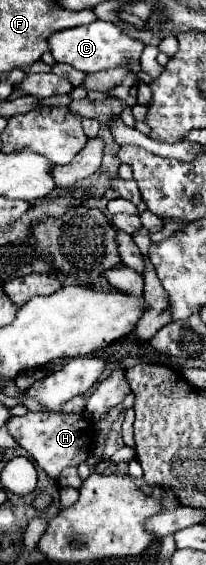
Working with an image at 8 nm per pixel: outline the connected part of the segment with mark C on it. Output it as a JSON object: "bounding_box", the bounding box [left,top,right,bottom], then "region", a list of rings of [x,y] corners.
{"bounding_box":[47,21,141,73],"region":[[[93,21],[85,27],[57,31],[49,37],[47,45],[49,45],[49,51],[55,59],[55,63],[73,65],[75,69],[79,69],[83,73],[95,73],[95,71],[103,71],[109,67],[117,67],[117,65],[125,63],[127,57],[139,53],[139,49],[141,49],[139,41],[127,37],[117,25],[107,23],[107,21]]]}

